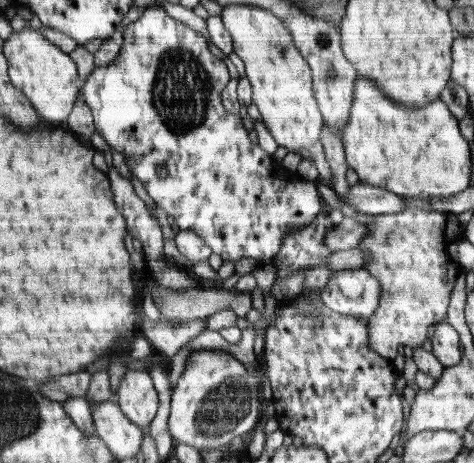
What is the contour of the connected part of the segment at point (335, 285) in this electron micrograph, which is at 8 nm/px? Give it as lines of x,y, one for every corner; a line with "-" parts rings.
339,270
327,284
321,289
320,296
325,306
339,314
369,320
379,306
380,284
367,270

